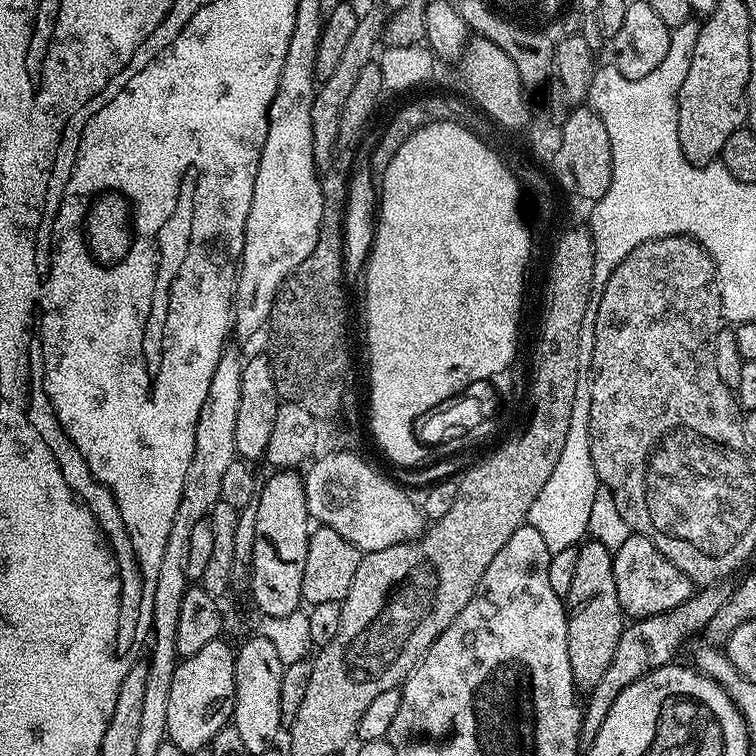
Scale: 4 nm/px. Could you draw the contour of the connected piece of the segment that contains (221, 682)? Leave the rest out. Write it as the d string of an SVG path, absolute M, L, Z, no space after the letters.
M224 638L214 642L206 642L202 650L193 656L185 656L179 661L174 670L174 682L170 682L170 707L166 709L167 743L178 746L185 754L194 754L198 750L211 745L214 734L218 730L229 727L235 710L235 660L236 652Z

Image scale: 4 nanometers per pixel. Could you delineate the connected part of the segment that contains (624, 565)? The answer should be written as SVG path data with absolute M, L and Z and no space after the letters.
M629 534L626 542L614 553L614 586L618 586L618 602L625 617L663 616L682 606L694 594L692 580L674 562L670 562L645 536Z

